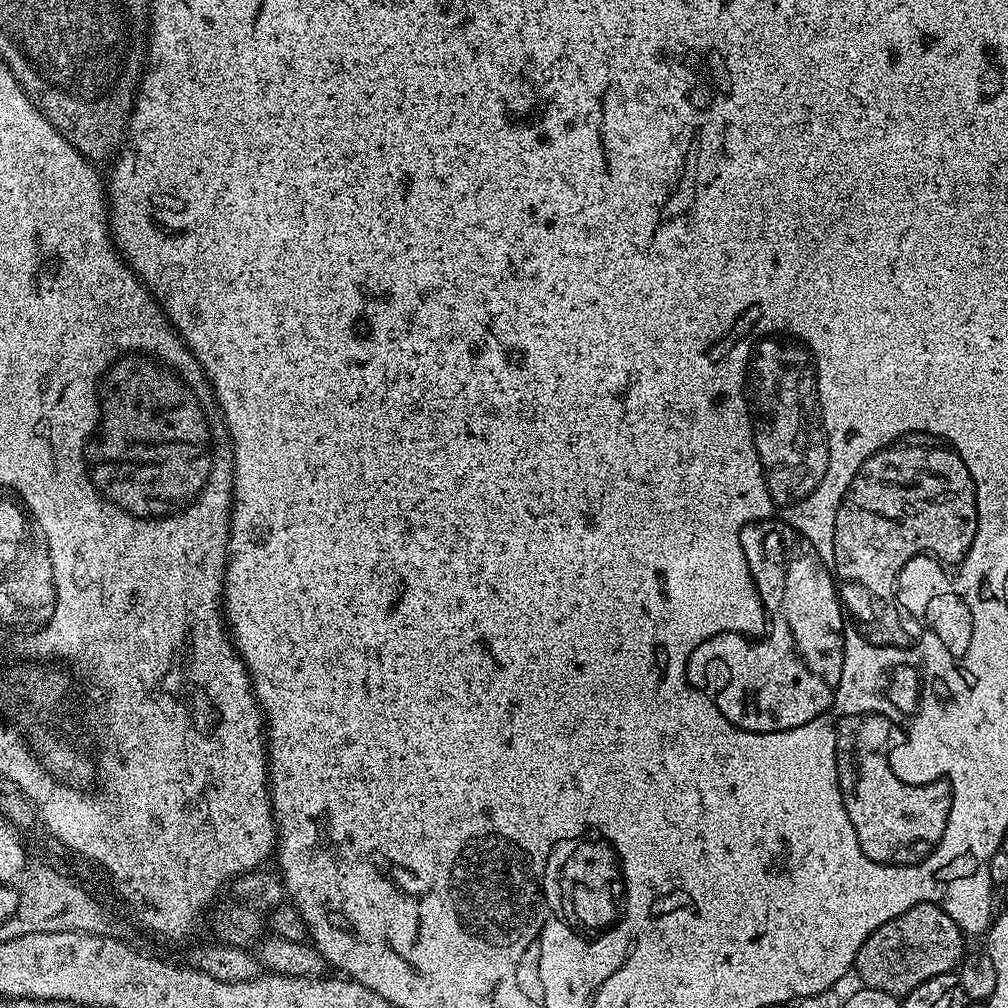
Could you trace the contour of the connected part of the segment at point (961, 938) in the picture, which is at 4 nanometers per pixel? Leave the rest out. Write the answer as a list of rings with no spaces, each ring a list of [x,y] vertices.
[[[915,904],[910,906],[910,910],[898,914],[898,918],[890,918],[890,922],[878,926],[878,930],[874,930],[874,934],[870,934],[866,942],[862,942],[856,955],[854,972],[855,975],[860,975],[859,983],[863,987],[882,990],[891,996],[903,998],[918,986],[922,986],[922,982],[930,978],[938,978],[938,974],[956,972],[966,955],[964,943],[966,937],[963,930],[939,904]]]

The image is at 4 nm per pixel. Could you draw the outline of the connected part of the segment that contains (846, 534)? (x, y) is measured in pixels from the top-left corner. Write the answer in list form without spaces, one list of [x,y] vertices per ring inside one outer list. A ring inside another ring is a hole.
[[[916,436],[916,440],[904,440],[904,444],[898,441],[887,444],[860,467],[844,495],[840,536],[836,536],[836,540],[840,540],[844,548],[848,548],[848,544],[860,544],[860,548],[904,544],[904,560],[908,560],[912,552],[920,552],[920,548],[928,548],[928,552],[940,552],[940,556],[956,560],[956,556],[968,548],[968,540],[972,540],[972,528],[976,528],[976,512],[972,512],[972,480],[968,480],[964,464],[960,464],[960,460],[956,460],[948,448],[940,448],[936,440],[924,440],[924,436]]]

